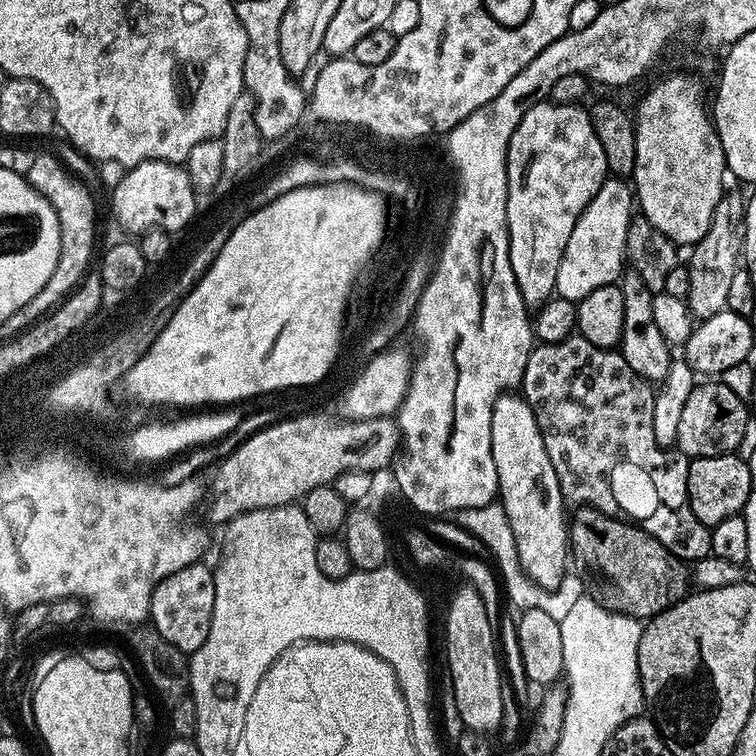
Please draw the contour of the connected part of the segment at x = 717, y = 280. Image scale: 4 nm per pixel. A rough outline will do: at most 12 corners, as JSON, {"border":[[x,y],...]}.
{"border":[[721,196],[691,249],[686,303],[697,321],[727,309],[745,197]]}

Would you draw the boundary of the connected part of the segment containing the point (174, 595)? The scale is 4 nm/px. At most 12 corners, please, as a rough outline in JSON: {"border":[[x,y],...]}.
{"border":[[197,562],[152,595],[151,627],[198,651],[214,618],[215,574]]}

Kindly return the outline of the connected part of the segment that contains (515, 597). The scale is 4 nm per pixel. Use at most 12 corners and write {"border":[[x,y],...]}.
{"border":[[503,504],[458,513],[462,527],[496,540],[496,560],[517,609],[560,621],[586,595],[576,574],[551,590],[524,575]]}

